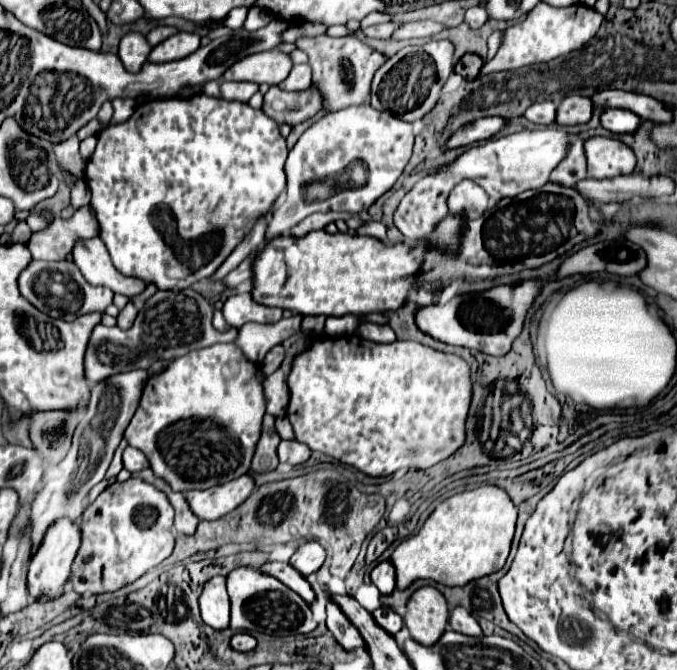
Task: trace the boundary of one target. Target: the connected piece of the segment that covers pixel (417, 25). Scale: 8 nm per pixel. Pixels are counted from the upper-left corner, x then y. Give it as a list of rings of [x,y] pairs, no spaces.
[[[423,20],[423,22],[407,22],[403,24],[399,30],[395,30],[393,38],[395,40],[403,40],[403,38],[427,38],[433,34],[439,34],[441,30],[445,30],[447,26],[433,22],[433,20]]]

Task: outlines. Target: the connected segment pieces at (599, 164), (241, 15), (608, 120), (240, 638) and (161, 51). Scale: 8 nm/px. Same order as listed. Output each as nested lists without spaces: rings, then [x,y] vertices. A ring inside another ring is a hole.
[[[595,136],[585,140],[585,154],[591,178],[613,178],[631,174],[635,168],[633,150],[615,138]]]
[[[235,8],[227,18],[225,18],[225,26],[229,26],[231,30],[237,30],[237,28],[241,28],[243,26],[243,22],[245,22],[245,16],[247,16],[247,8]]]
[[[607,108],[601,114],[601,126],[617,134],[631,134],[639,126],[639,116],[629,110],[621,110],[621,108],[619,110]]]
[[[237,632],[233,638],[231,638],[231,648],[237,650],[237,652],[251,652],[255,646],[257,646],[257,640],[245,632]]]
[[[179,32],[167,38],[163,44],[151,50],[151,62],[173,62],[193,54],[201,44],[201,36],[197,32]]]

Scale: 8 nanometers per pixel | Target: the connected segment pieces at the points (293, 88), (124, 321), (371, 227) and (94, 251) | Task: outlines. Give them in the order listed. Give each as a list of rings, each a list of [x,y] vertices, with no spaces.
[[[295,64],[287,80],[279,84],[281,90],[287,92],[297,92],[297,90],[307,90],[311,86],[311,68],[309,64]]]
[[[127,302],[127,306],[125,306],[125,308],[119,312],[119,316],[117,316],[117,326],[123,328],[123,330],[131,328],[135,316],[137,316],[137,308],[135,308],[135,304],[133,304],[133,302]]]
[[[365,222],[356,232],[358,235],[375,236],[377,240],[381,240],[385,244],[389,242],[387,240],[387,228],[381,222]]]
[[[91,238],[91,242],[79,242],[79,246],[75,246],[73,250],[73,260],[85,280],[93,286],[107,286],[115,294],[123,294],[127,298],[135,298],[147,288],[143,280],[123,276],[119,270],[115,270],[107,246],[101,242],[101,238]]]

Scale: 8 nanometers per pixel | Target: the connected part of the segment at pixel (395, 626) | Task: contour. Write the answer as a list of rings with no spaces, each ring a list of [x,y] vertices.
[[[387,606],[377,608],[377,610],[373,612],[373,618],[375,618],[375,622],[377,622],[383,630],[387,630],[389,634],[397,634],[397,632],[403,628],[401,616],[395,614],[395,612],[393,612],[391,608],[387,608]]]

